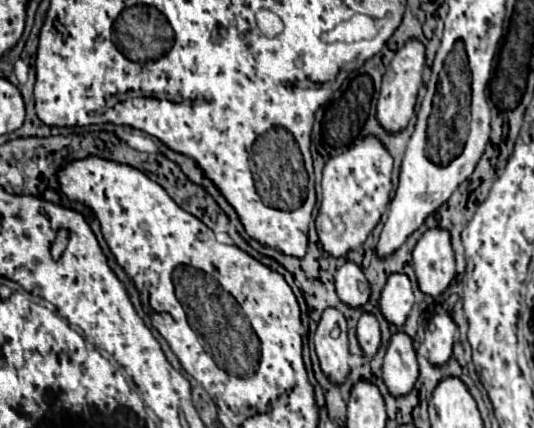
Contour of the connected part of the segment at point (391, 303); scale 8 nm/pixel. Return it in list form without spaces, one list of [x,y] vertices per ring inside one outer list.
[[[402,272],[390,274],[380,296],[380,310],[386,316],[386,320],[396,326],[402,326],[412,310],[412,304],[414,294],[408,276]]]

